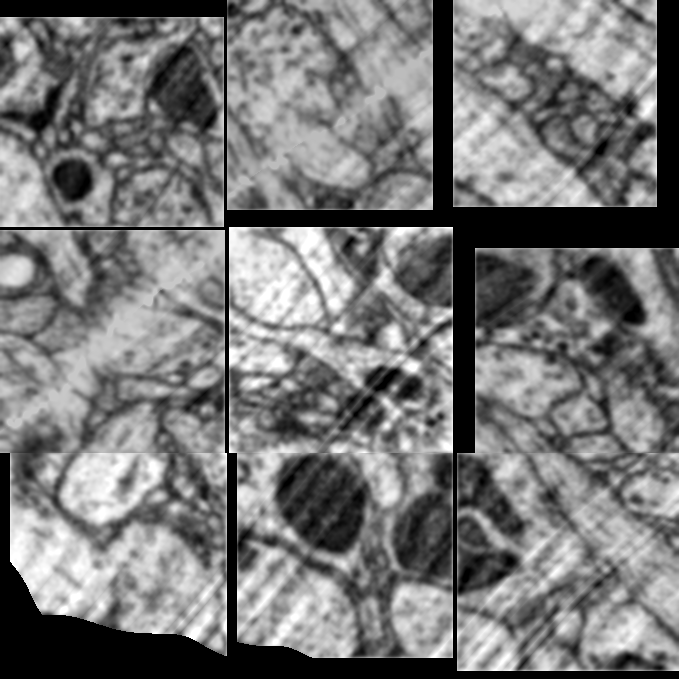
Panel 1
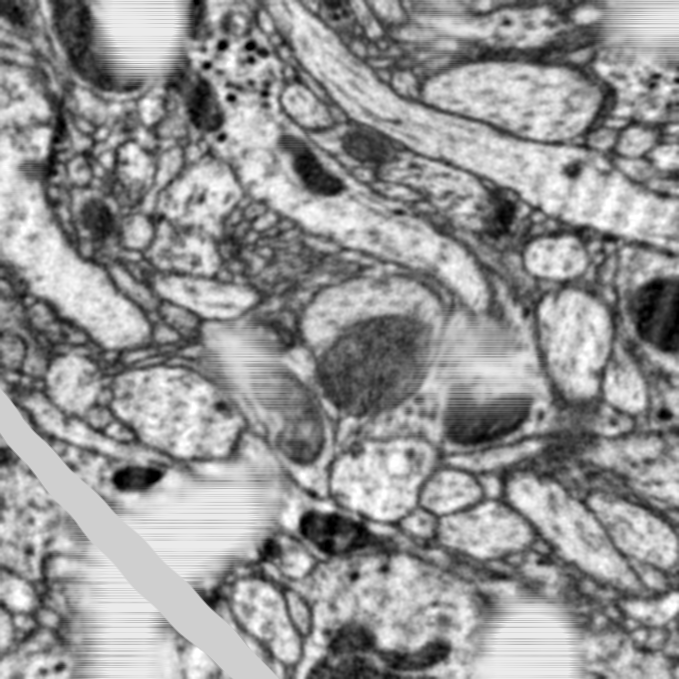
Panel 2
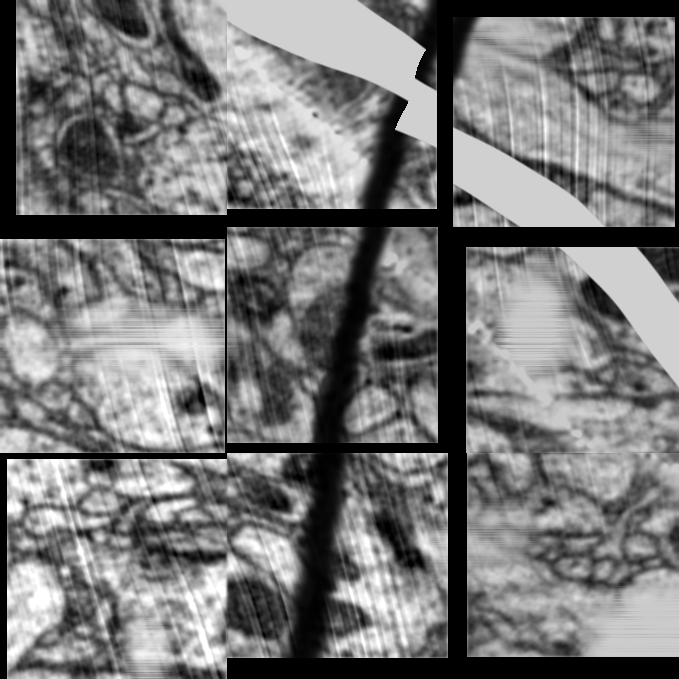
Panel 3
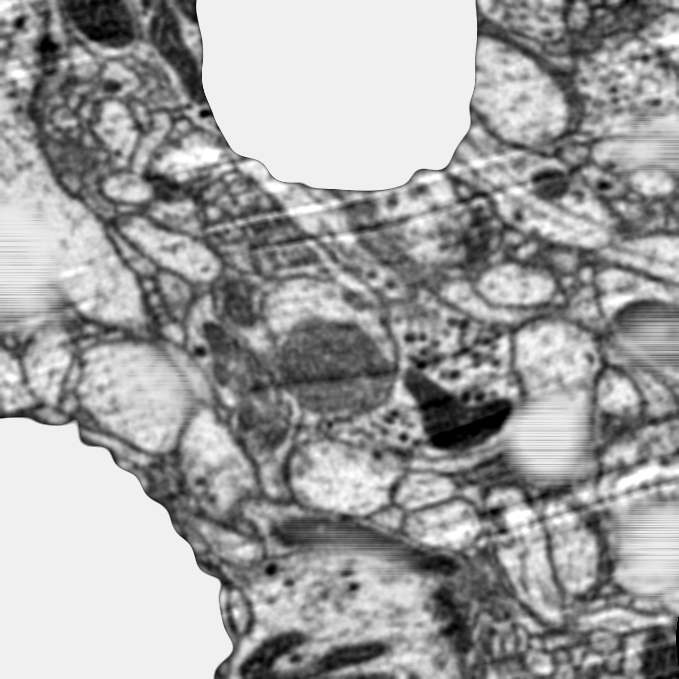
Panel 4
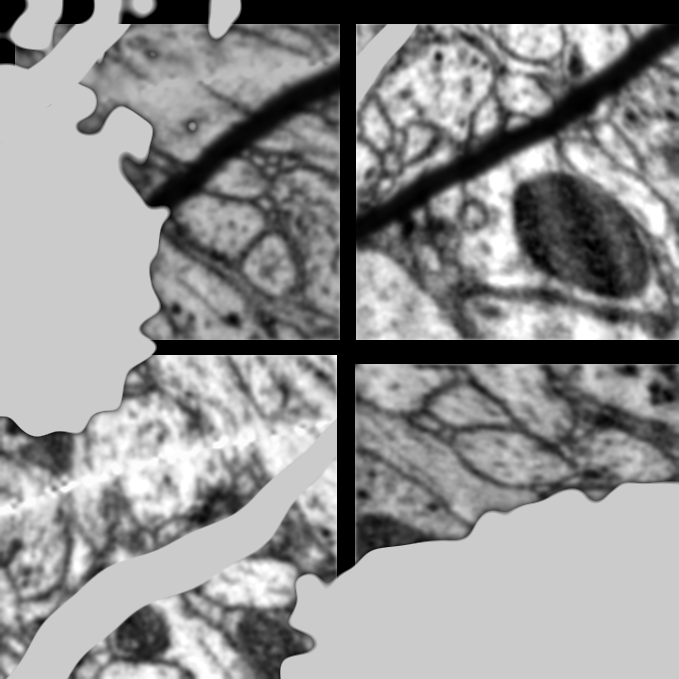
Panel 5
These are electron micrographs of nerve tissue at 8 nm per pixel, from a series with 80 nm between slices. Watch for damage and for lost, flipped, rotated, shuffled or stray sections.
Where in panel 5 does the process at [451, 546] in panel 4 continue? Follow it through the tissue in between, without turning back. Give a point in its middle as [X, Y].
[512, 458]

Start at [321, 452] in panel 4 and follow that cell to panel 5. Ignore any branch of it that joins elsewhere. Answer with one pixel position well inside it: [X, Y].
[386, 375]

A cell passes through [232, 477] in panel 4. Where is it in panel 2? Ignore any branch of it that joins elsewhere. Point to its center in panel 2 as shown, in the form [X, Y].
[264, 461]

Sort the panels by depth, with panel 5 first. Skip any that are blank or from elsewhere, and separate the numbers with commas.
5, 1, 3, 2, 4

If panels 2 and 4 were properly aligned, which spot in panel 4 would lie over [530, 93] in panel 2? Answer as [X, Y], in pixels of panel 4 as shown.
[527, 87]

